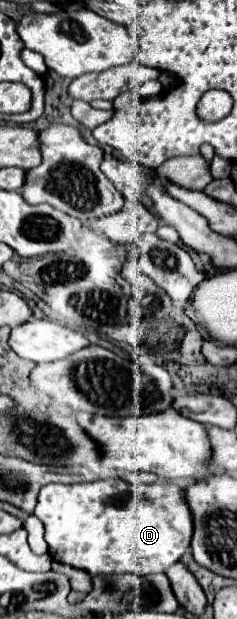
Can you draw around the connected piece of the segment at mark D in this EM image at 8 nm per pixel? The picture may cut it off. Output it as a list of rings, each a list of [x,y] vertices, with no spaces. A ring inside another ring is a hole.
[[[105,479],[93,483],[51,483],[45,485],[39,493],[35,515],[45,525],[45,541],[49,545],[49,555],[65,565],[83,569],[93,575],[109,575],[109,573],[163,573],[163,569],[177,563],[181,555],[189,549],[193,523],[189,507],[183,499],[183,491],[177,485],[139,485],[139,489],[121,481],[121,479]]]

